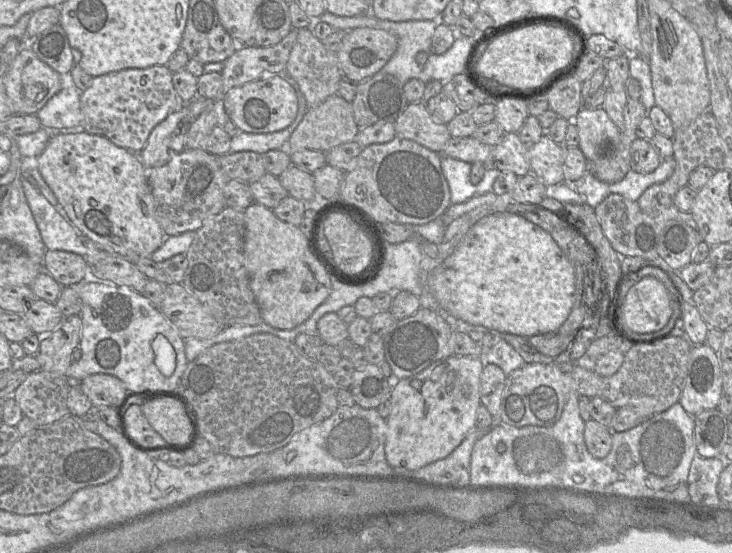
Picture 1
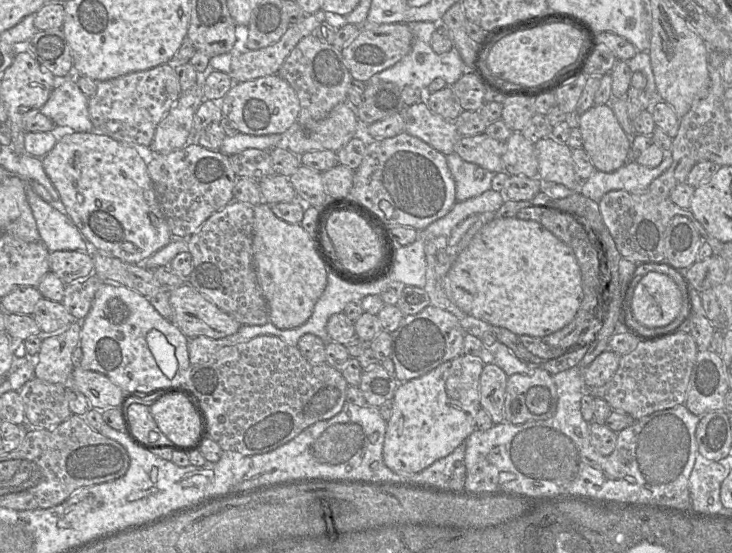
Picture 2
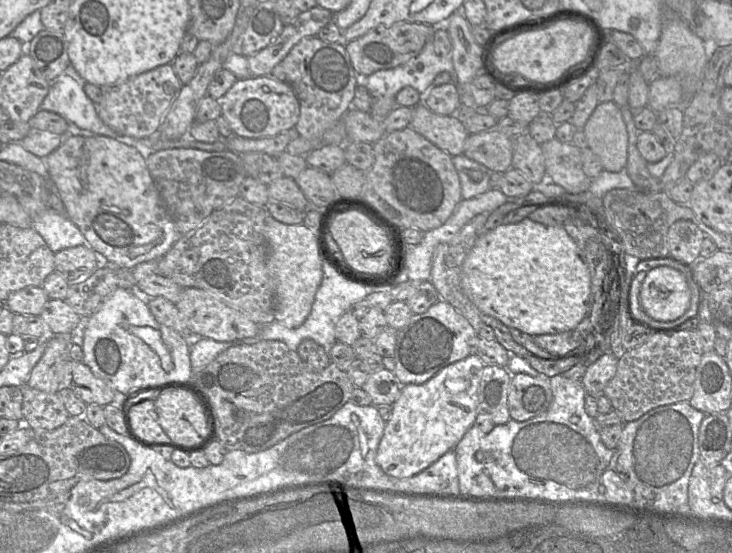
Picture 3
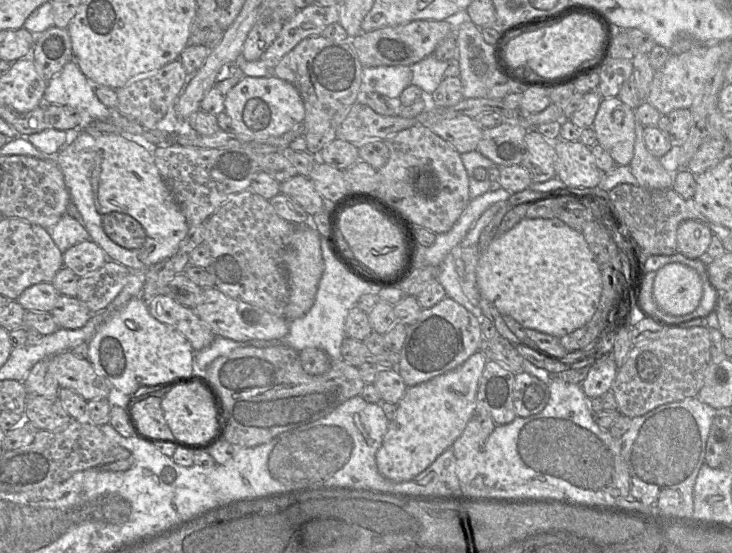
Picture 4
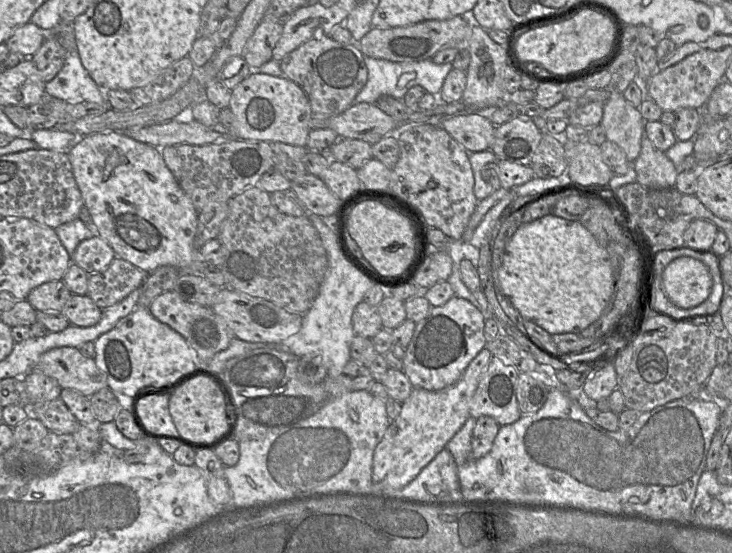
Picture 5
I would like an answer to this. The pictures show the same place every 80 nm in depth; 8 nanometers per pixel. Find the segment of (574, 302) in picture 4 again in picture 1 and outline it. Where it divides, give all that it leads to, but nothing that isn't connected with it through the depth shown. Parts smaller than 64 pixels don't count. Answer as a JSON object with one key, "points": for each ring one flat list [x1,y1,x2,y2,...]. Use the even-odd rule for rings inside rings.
{"points":[[500,212,480,219,471,227,455,250,431,273,429,277,429,290,435,296,440,306,456,318,500,333,532,337,556,331,567,320,575,301,575,271,550,233,526,220,523,215]]}

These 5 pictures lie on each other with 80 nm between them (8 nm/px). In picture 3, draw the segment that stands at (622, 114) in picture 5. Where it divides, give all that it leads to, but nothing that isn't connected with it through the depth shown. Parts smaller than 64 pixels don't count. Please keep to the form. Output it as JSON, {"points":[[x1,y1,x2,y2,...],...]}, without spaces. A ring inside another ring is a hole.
{"points":[[613,100,599,102,582,130,604,170,617,172,626,166,628,133,621,108]]}

